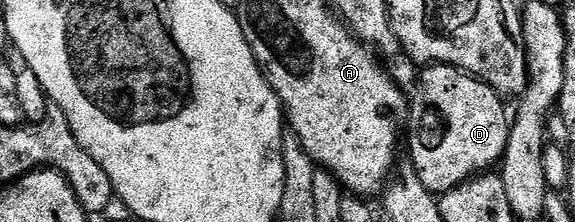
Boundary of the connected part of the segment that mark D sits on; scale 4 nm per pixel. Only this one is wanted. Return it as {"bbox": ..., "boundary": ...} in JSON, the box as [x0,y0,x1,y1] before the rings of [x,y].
{"bbox":[405,64,509,196],"boundary":[[[431,64],[419,78],[419,87],[409,98],[409,129],[405,134],[405,142],[411,145],[410,165],[415,168],[415,175],[436,196],[447,194],[463,182],[468,182],[502,159],[507,151],[507,132],[509,129],[509,110],[503,107],[504,99],[492,86],[474,78],[456,66]]]}

